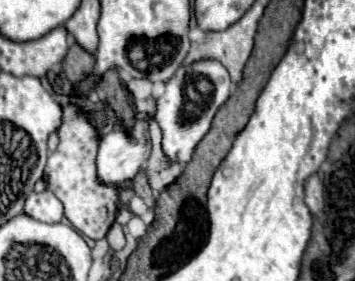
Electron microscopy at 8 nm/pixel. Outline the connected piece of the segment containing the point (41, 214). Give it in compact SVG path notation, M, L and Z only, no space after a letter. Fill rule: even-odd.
M48 190L36 194L32 192L26 198L24 212L40 222L60 222L62 220L62 202Z

